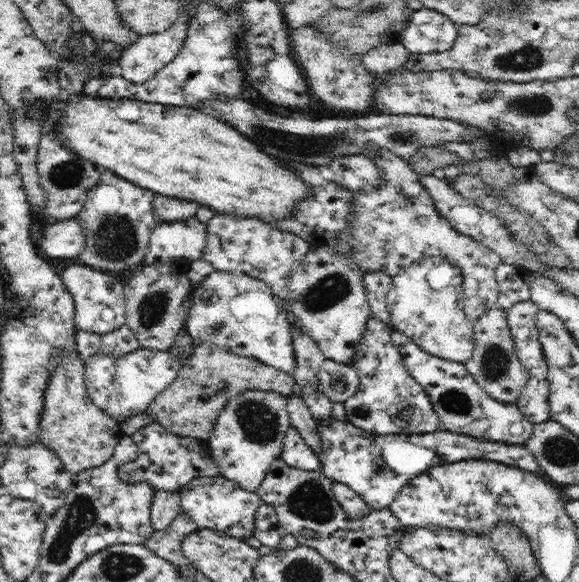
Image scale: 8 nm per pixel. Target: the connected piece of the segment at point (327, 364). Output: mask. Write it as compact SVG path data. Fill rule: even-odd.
M325 359L317 374L319 390L331 399L331 402L344 403L359 390L360 378L352 365Z

